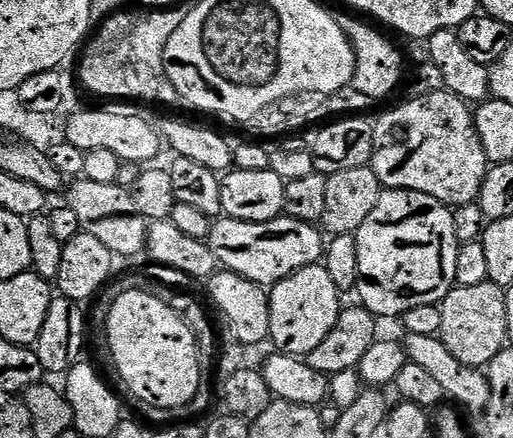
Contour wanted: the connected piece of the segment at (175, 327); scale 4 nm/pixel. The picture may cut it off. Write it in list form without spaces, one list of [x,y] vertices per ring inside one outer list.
[[[126,289],[109,310],[109,350],[125,386],[141,402],[161,410],[188,407],[199,392],[197,338],[180,314],[142,290]]]

